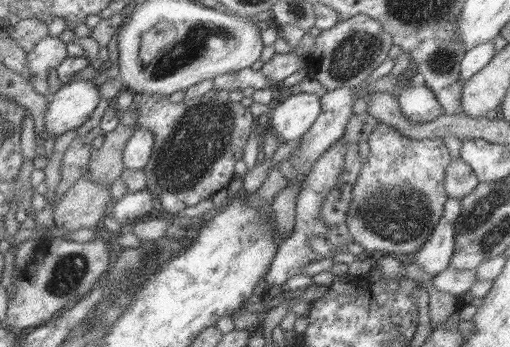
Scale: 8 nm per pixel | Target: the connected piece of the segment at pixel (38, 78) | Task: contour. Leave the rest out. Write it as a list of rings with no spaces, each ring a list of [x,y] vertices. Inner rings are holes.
[[[46,35],[38,40],[34,49],[26,53],[26,65],[28,73],[32,74],[32,79],[27,78],[33,90],[44,96],[48,94],[48,84],[46,79],[49,71],[55,70],[66,58],[66,44],[58,37]]]

